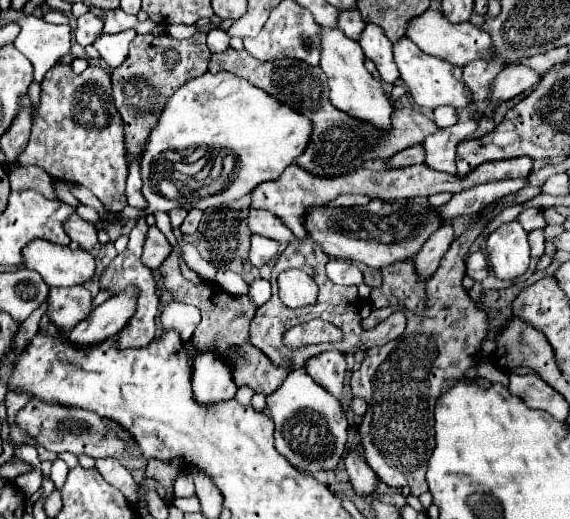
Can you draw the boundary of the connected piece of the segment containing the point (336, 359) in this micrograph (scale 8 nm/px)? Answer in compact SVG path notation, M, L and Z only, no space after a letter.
M323 352L307 360L305 370L321 386L325 386L333 396L343 396L343 378L347 370L345 356L341 352Z

